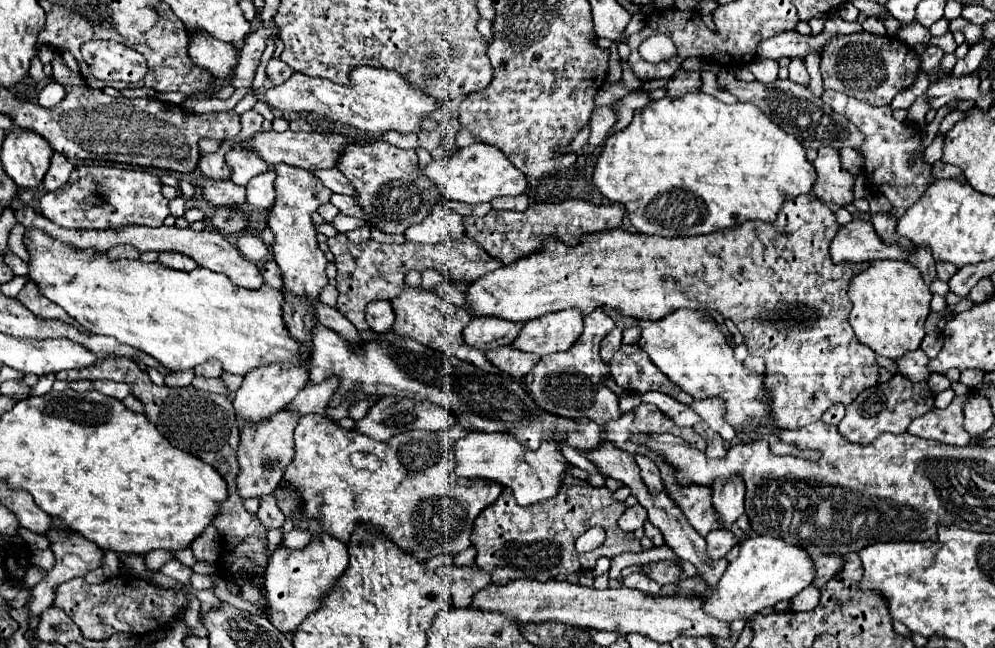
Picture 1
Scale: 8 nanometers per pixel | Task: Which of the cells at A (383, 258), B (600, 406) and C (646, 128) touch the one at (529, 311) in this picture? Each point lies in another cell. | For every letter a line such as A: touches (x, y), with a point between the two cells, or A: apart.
A: touches (485, 274)
B: touches (593, 310)
C: touches (720, 229)

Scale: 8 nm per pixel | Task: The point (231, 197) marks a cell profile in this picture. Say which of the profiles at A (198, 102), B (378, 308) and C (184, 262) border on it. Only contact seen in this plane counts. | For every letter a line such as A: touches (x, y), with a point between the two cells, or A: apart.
A: apart
B: apart
C: apart

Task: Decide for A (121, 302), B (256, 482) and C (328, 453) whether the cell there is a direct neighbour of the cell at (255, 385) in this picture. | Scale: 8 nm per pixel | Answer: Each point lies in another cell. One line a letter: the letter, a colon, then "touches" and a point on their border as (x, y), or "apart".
A: touches (270, 363)
B: touches (265, 418)
C: apart

